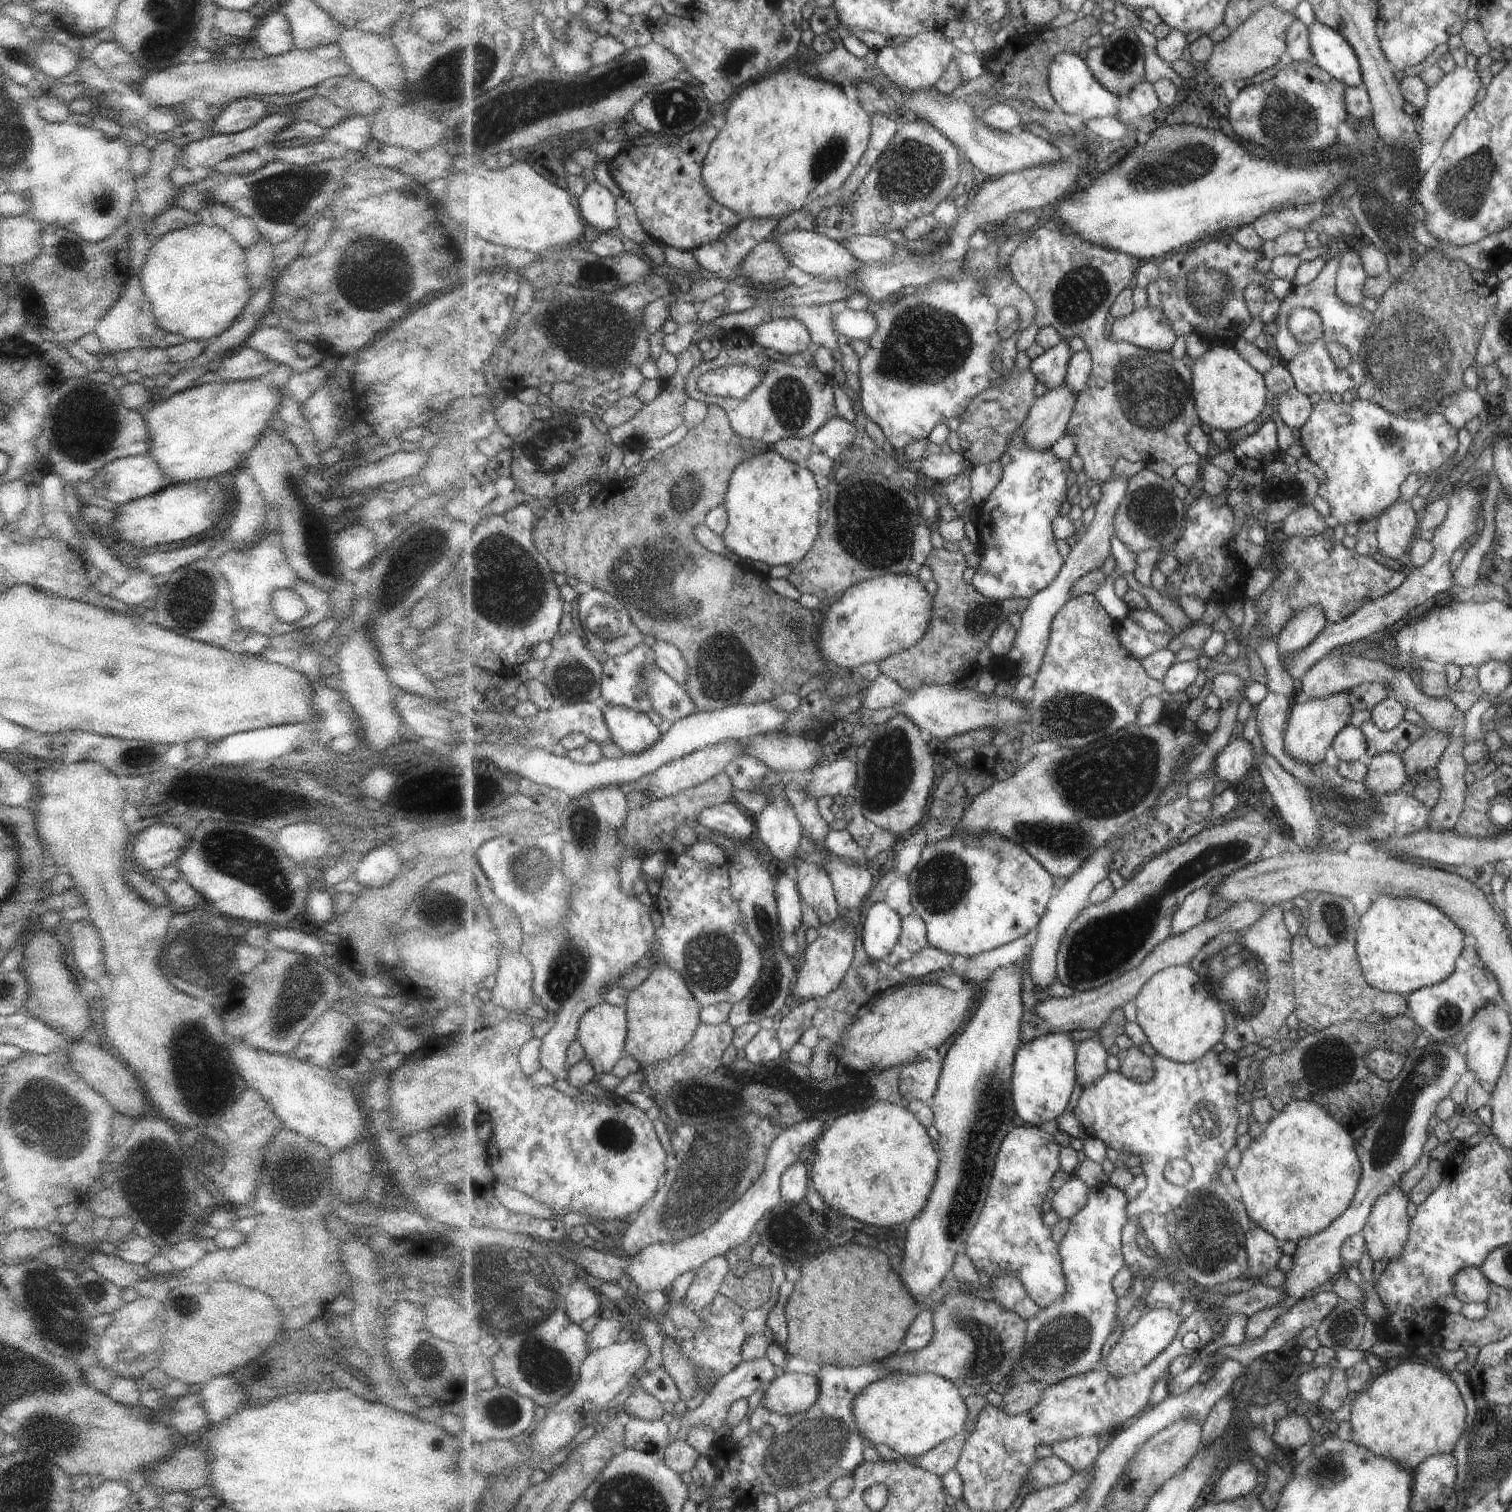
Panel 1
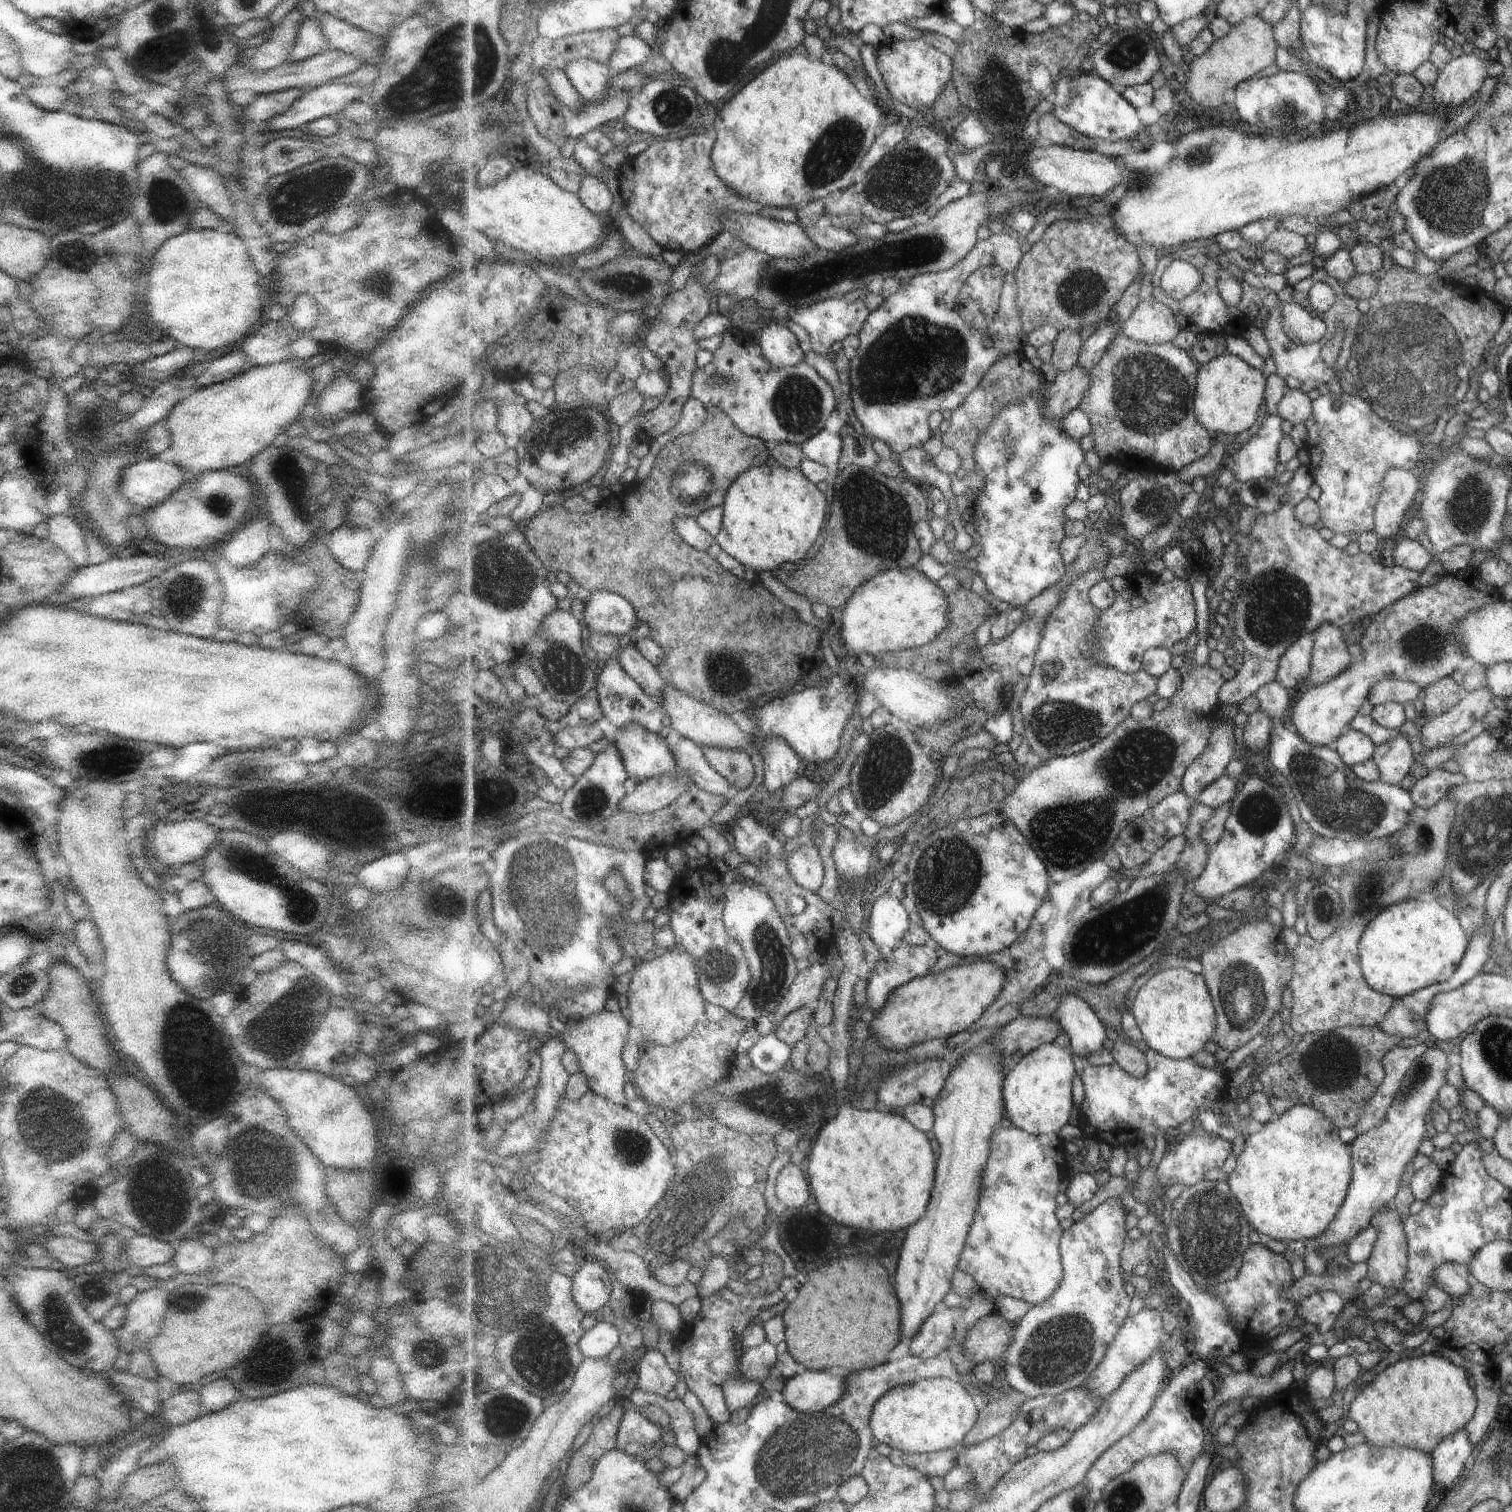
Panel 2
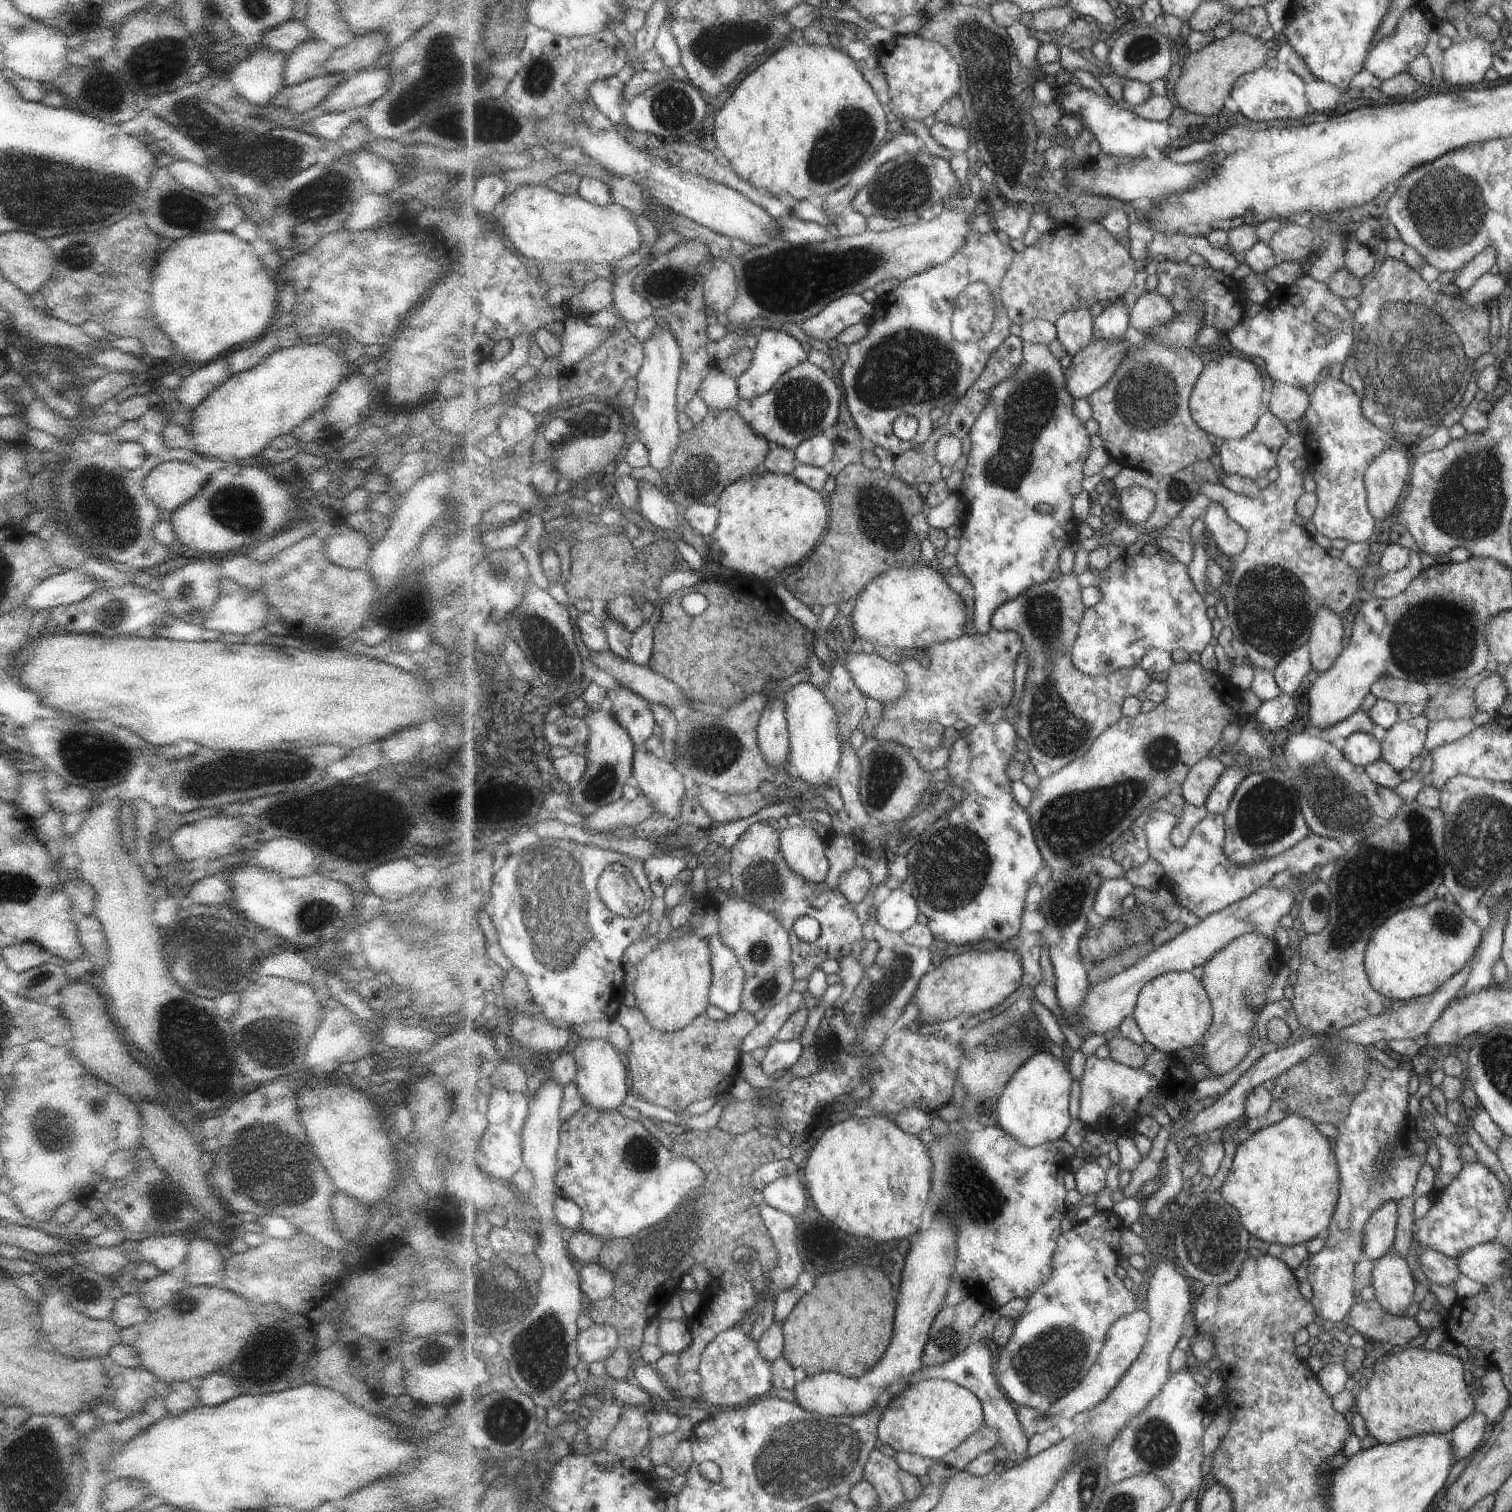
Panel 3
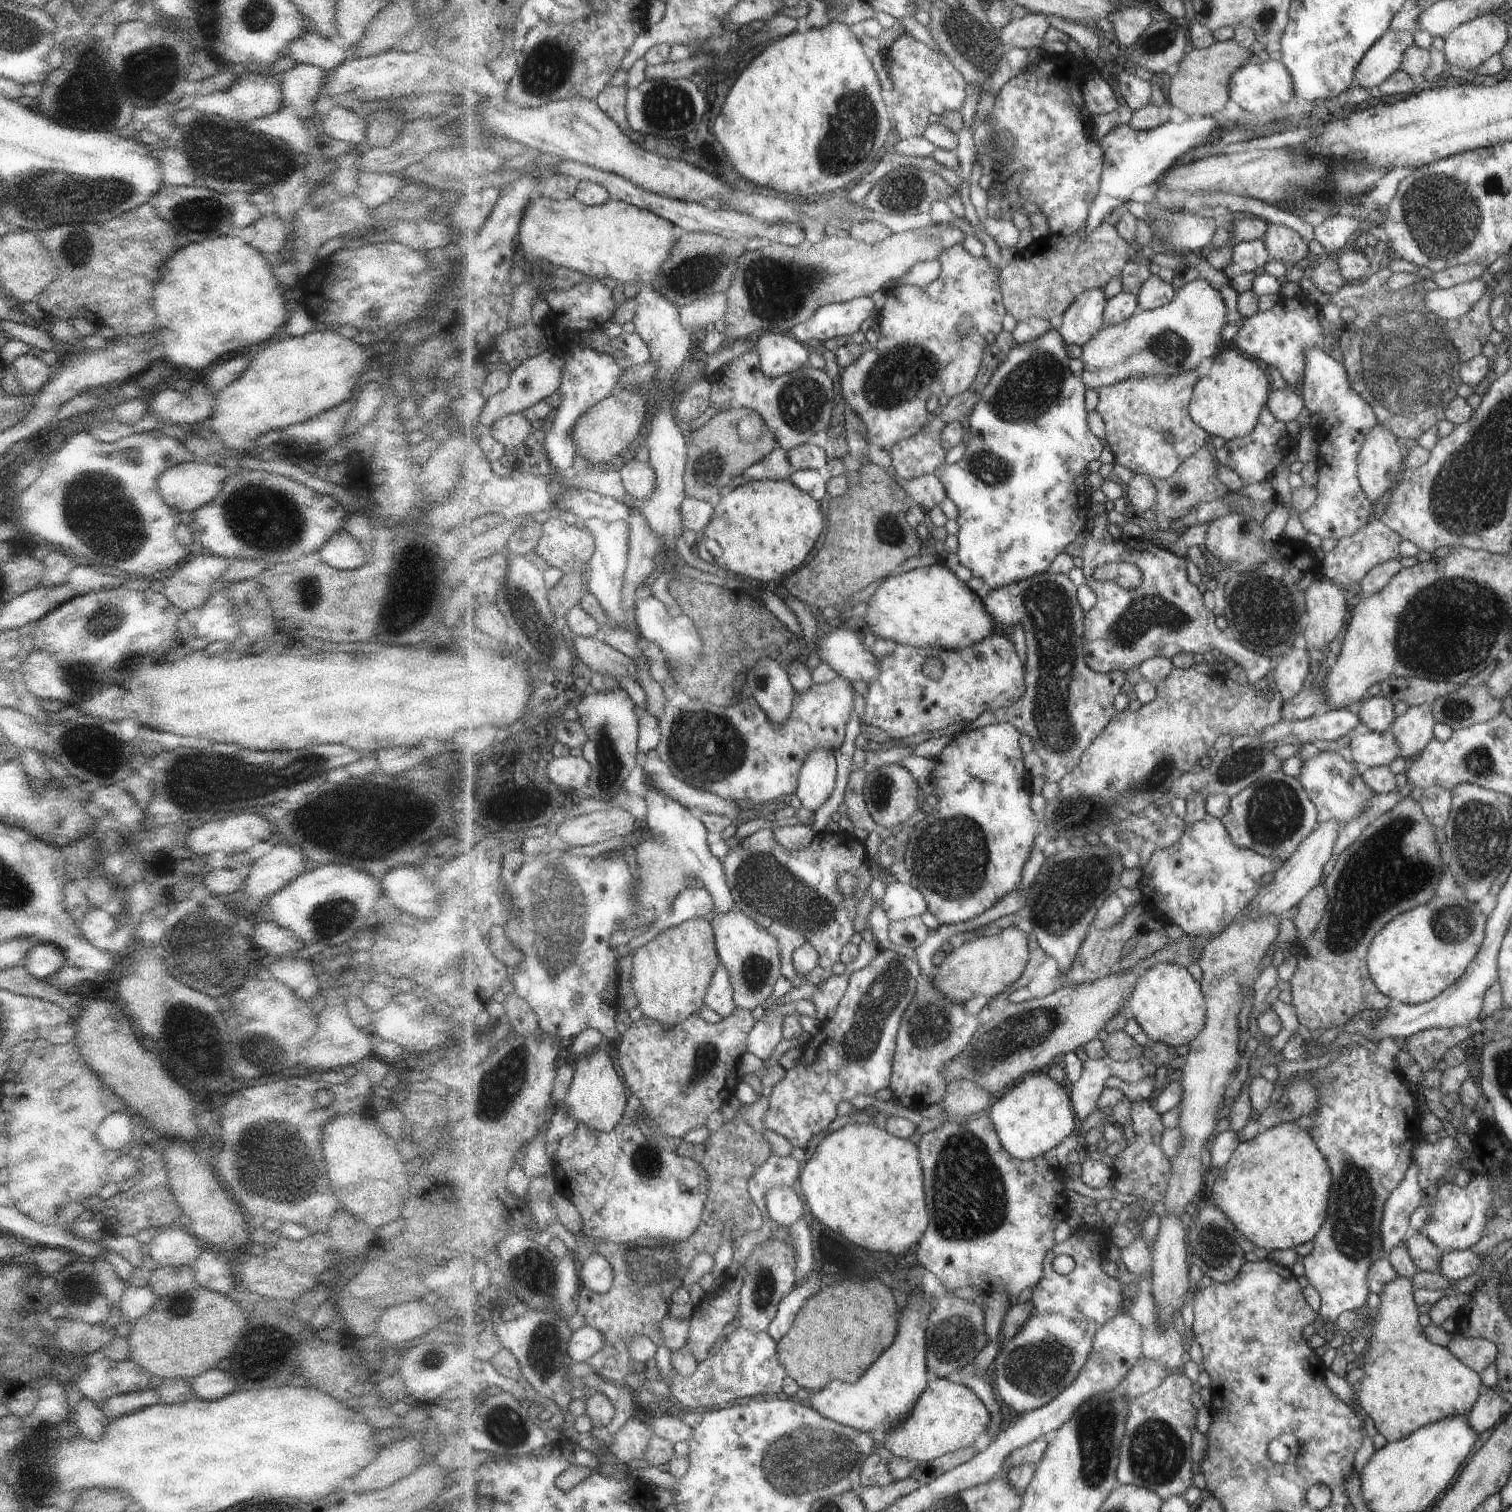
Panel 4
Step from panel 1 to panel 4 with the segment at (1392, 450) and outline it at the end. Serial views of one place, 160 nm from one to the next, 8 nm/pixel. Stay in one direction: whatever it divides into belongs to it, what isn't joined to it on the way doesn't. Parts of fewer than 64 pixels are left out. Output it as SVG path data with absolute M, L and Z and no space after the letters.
M1309 349L1306 356L1306 373L1303 378L1303 397L1306 408L1313 414L1322 418L1322 424L1315 429L1315 441L1318 445L1318 457L1316 460L1318 481L1318 499L1315 504L1305 512L1300 513L1306 532L1317 534L1321 539L1336 538L1338 541L1350 537L1358 530L1365 527L1369 520L1370 502L1366 499L1365 491L1361 488L1358 477L1358 458L1360 450L1364 448L1366 435L1376 424L1376 414L1366 403L1364 395L1360 395L1352 385L1347 374L1347 367L1343 362L1334 360L1328 350Z

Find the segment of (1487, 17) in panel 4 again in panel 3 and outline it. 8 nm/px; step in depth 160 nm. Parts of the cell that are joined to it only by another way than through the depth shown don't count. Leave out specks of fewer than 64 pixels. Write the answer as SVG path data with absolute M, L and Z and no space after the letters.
M1481 37L1454 40L1442 51L1441 80L1450 88L1477 84L1490 68L1491 43Z

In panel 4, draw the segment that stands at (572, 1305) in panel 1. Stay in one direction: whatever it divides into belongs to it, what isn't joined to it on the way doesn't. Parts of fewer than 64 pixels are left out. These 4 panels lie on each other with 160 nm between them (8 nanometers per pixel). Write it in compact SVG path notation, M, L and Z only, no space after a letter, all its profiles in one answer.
M592 1250L583 1254L582 1258L579 1278L581 1285L596 1293L608 1293L613 1286L615 1275L606 1255Z

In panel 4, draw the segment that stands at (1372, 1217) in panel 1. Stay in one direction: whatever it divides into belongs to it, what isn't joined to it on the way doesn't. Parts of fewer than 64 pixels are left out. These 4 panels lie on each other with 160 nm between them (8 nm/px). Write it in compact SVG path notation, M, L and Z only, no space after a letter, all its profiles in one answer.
M1395 1275L1378 1292L1379 1306L1371 1318L1371 1336L1362 1358L1364 1378L1361 1380L1357 1408L1373 1421L1376 1432L1387 1442L1407 1437L1422 1426L1451 1415L1466 1415L1480 1393L1479 1375L1459 1362L1442 1346L1429 1342L1417 1324L1417 1306L1413 1304L1413 1285L1410 1279Z

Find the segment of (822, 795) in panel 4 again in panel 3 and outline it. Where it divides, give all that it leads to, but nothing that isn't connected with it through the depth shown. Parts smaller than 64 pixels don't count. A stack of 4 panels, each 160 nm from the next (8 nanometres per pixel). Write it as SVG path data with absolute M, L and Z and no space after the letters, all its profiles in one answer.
M805 681L791 687L784 694L786 719L790 732L790 747L792 750L791 764L797 771L797 777L806 784L813 786L828 785L838 774L842 759L842 738L840 737L840 710L826 694Z

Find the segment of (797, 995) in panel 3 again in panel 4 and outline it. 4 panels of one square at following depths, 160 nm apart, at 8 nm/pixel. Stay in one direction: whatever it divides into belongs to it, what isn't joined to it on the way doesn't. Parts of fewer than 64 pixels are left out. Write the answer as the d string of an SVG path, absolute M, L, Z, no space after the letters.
M780 1014L764 1015L753 1027L748 1038L748 1051L767 1062L777 1044L783 1040L786 1017Z

